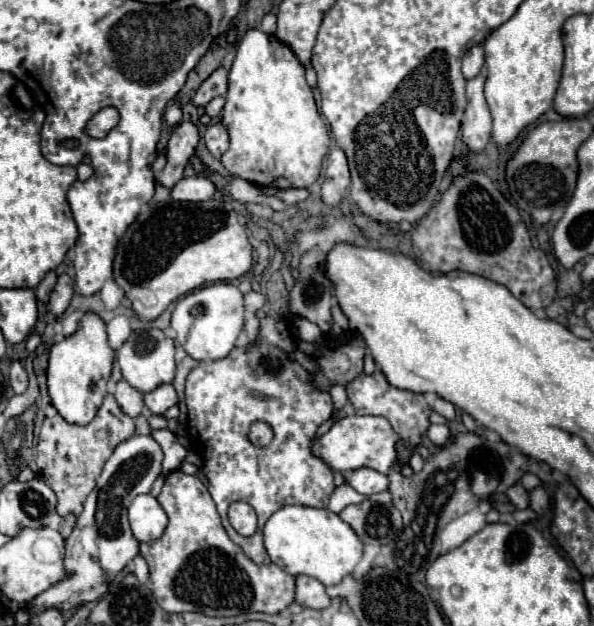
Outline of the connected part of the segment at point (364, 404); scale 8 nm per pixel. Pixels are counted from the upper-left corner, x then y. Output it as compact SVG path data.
M376 370L372 376L358 374L352 382L348 382L346 390L348 390L348 400L350 400L350 404L354 406L356 414L372 414L372 416L384 416L384 418L388 418L388 422L392 424L392 428L402 436L402 440L404 440L404 444L406 444L406 446L398 446L400 464L402 464L402 474L412 474L412 468L410 468L410 464L408 464L410 454L412 454L412 448L422 442L420 436L422 436L422 434L428 430L428 426L430 426L430 422L428 422L430 406L426 404L424 396L422 396L422 394L408 392L408 390L398 390L398 388L390 386L388 380L384 378L382 370Z

